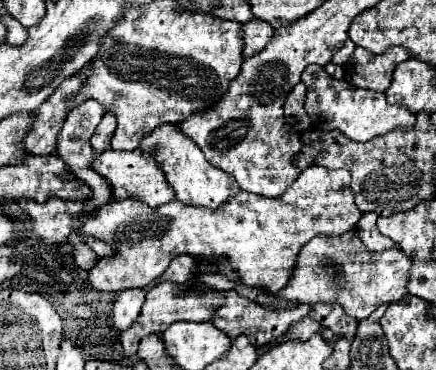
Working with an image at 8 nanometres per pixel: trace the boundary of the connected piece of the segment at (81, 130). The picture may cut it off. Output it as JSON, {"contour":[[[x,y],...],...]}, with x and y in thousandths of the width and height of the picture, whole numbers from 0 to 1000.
{"contour":[[[197,270],[188,286],[179,286],[174,297],[165,297],[165,303],[156,308],[156,319],[151,319],[151,330],[147,330],[147,341],[142,341],[138,362],[133,362],[133,378],[128,378],[128,422],[142,427],[147,443],[156,449],[156,459],[161,459],[170,476],[179,476],[193,497],[202,497],[206,514],[211,514],[211,541],[202,541],[193,554],[193,565],[200,573],[225,562],[225,557],[234,557],[234,551],[243,551],[243,546],[252,546],[252,535],[257,535],[257,519],[252,519],[248,492],[243,492],[239,481],[229,481],[229,470],[220,470],[220,465],[202,449],[202,443],[211,438],[211,422],[206,422],[206,416],[211,416],[206,373],[211,373],[220,341],[225,341],[225,330],[234,324],[234,314],[239,314],[234,286],[229,286],[220,270]]]}

